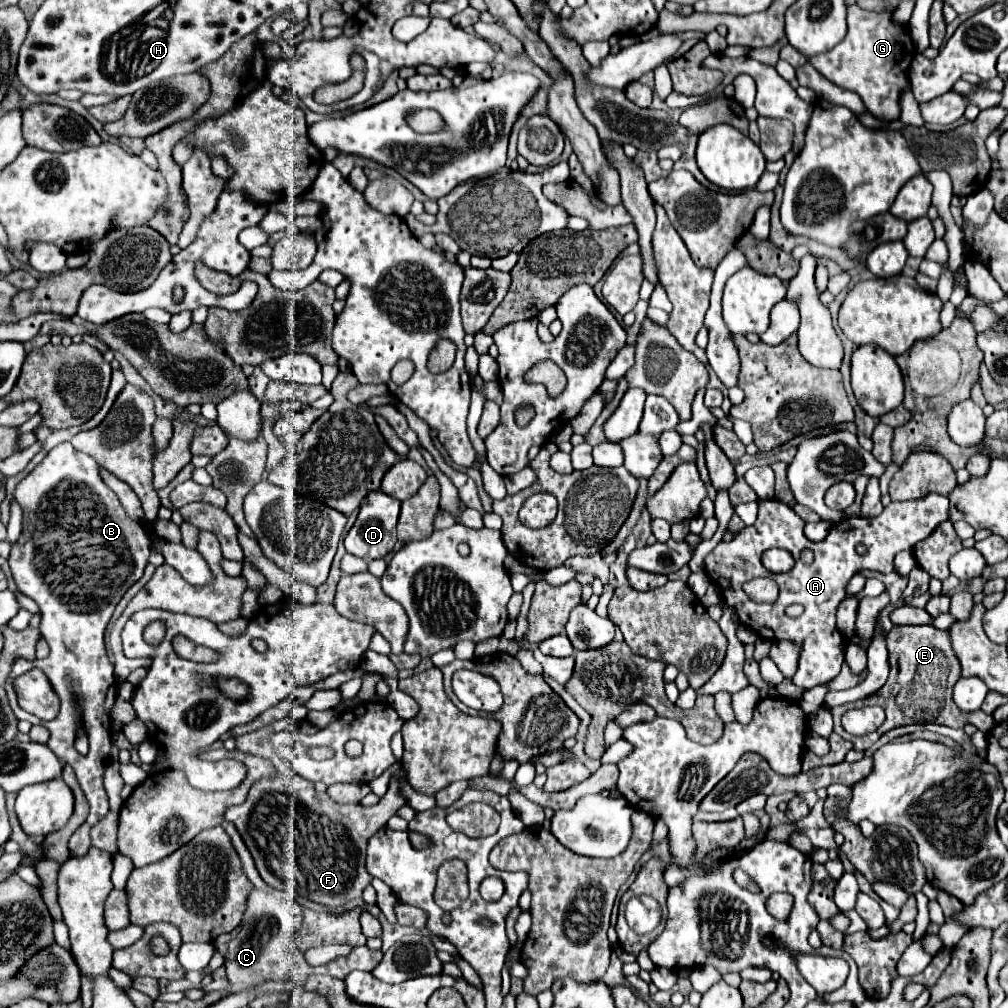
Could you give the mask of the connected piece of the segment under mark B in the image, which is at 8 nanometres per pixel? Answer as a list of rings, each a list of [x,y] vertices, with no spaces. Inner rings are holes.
[[[61,442],[53,450],[49,450],[49,454],[43,458],[43,462],[35,470],[31,470],[17,484],[17,488],[13,492],[13,496],[17,498],[17,502],[23,508],[23,532],[21,532],[19,540],[13,544],[11,554],[9,554],[9,568],[13,572],[17,588],[25,596],[33,598],[37,602],[39,610],[41,610],[41,636],[49,642],[49,656],[43,658],[43,660],[37,660],[35,666],[39,670],[43,670],[43,674],[47,676],[55,694],[59,696],[61,712],[57,714],[57,718],[47,722],[47,720],[39,720],[37,716],[25,712],[19,706],[13,682],[21,674],[29,672],[29,662],[19,662],[19,660],[15,662],[15,666],[9,674],[9,680],[5,684],[5,690],[7,690],[7,696],[9,696],[11,708],[13,708],[13,712],[19,720],[29,720],[31,724],[41,724],[49,730],[49,734],[51,734],[49,748],[59,756],[61,762],[67,762],[67,764],[73,766],[77,782],[87,796],[89,816],[69,838],[69,852],[71,852],[73,858],[81,858],[89,852],[89,848],[91,848],[89,832],[91,832],[93,824],[97,824],[109,812],[107,792],[103,788],[103,774],[105,774],[105,768],[107,768],[109,756],[111,756],[109,754],[111,752],[111,736],[113,736],[111,708],[117,700],[119,682],[113,674],[113,664],[109,662],[105,642],[103,642],[103,634],[105,634],[105,628],[111,620],[111,614],[113,614],[117,602],[143,576],[143,570],[145,570],[147,560],[149,560],[153,550],[161,552],[165,556],[167,564],[173,566],[189,584],[205,586],[205,584],[213,582],[213,574],[209,570],[209,564],[199,554],[199,550],[191,550],[183,542],[177,542],[177,544],[165,542],[153,530],[149,530],[147,524],[143,524],[143,522],[139,524],[139,522],[131,520],[125,514],[125,510],[121,508],[115,492],[109,490],[109,486],[101,480],[97,468],[99,468],[99,464],[91,456],[75,450],[71,442]],[[75,698],[79,698],[83,706],[75,706],[75,702],[77,702]],[[77,712],[81,714],[81,720],[83,720],[83,724],[87,728],[87,736],[89,736],[89,754],[87,756],[79,754],[73,746]]]

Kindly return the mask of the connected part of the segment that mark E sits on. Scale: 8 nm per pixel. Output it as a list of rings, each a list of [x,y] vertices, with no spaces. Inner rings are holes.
[[[933,624],[925,626],[893,626],[893,630],[887,636],[887,650],[889,650],[889,664],[891,664],[891,674],[881,690],[871,694],[869,698],[857,702],[861,706],[869,704],[879,704],[885,710],[885,722],[873,732],[865,736],[853,736],[841,728],[841,716],[851,710],[851,704],[837,706],[831,710],[833,720],[835,720],[835,732],[849,740],[855,750],[865,752],[871,744],[875,744],[887,730],[893,730],[897,726],[905,724],[925,724],[925,722],[935,722],[951,728],[963,728],[967,722],[975,724],[979,730],[989,732],[995,724],[993,716],[985,714],[983,710],[977,712],[961,712],[953,698],[951,690],[953,684],[961,678],[961,664],[957,662],[957,656],[953,654],[953,646],[949,644],[949,630],[935,628]]]

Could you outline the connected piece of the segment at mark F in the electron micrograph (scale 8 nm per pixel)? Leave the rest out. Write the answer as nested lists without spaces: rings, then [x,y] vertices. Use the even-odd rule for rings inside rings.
[[[287,716],[235,738],[237,750],[257,754],[259,758],[273,762],[273,766],[277,766],[277,774],[257,780],[251,786],[247,800],[239,806],[231,806],[225,812],[225,820],[237,826],[261,878],[269,886],[291,890],[293,884],[295,892],[303,898],[329,908],[347,906],[351,900],[361,900],[361,892],[371,884],[371,876],[365,872],[365,844],[405,804],[397,790],[397,780],[405,776],[405,770],[399,768],[393,774],[389,790],[377,806],[365,808],[361,804],[337,804],[327,794],[313,792],[311,782],[289,770],[289,766],[285,768],[285,764],[281,764],[277,758],[269,736],[279,730],[289,730],[291,726],[293,720]]]

